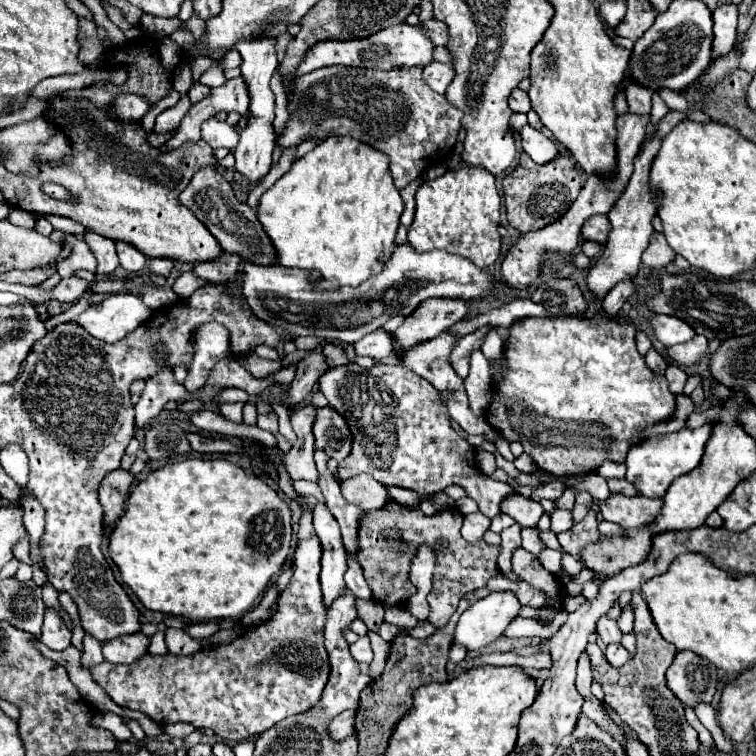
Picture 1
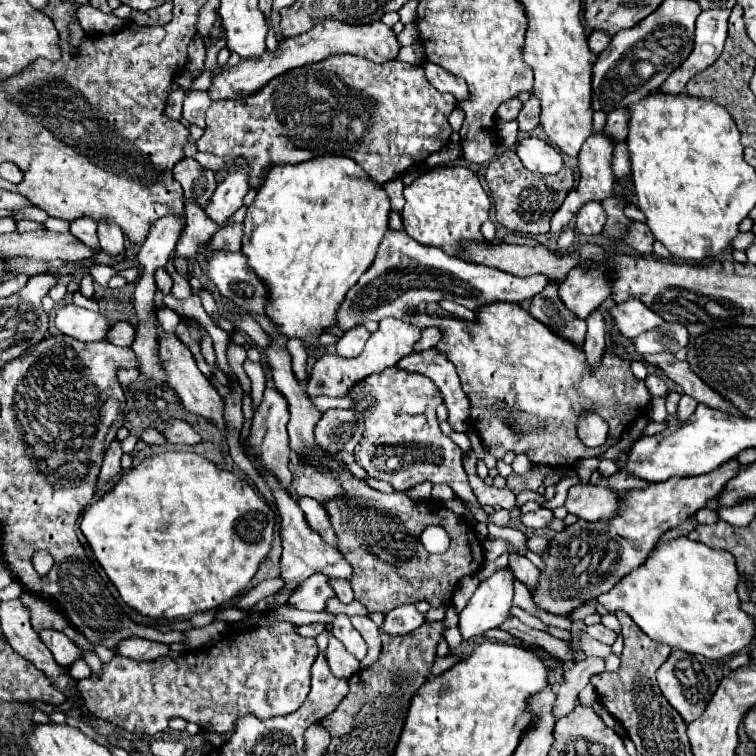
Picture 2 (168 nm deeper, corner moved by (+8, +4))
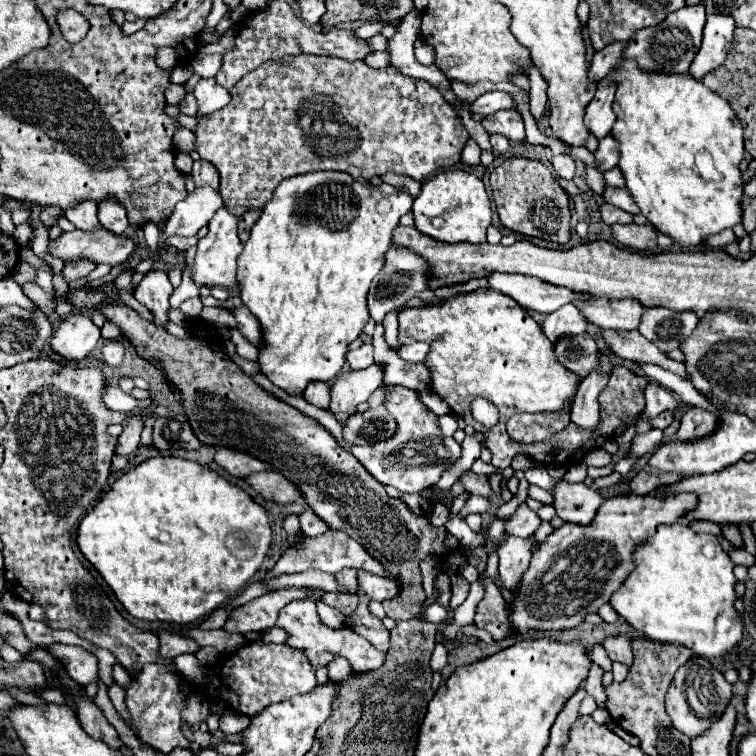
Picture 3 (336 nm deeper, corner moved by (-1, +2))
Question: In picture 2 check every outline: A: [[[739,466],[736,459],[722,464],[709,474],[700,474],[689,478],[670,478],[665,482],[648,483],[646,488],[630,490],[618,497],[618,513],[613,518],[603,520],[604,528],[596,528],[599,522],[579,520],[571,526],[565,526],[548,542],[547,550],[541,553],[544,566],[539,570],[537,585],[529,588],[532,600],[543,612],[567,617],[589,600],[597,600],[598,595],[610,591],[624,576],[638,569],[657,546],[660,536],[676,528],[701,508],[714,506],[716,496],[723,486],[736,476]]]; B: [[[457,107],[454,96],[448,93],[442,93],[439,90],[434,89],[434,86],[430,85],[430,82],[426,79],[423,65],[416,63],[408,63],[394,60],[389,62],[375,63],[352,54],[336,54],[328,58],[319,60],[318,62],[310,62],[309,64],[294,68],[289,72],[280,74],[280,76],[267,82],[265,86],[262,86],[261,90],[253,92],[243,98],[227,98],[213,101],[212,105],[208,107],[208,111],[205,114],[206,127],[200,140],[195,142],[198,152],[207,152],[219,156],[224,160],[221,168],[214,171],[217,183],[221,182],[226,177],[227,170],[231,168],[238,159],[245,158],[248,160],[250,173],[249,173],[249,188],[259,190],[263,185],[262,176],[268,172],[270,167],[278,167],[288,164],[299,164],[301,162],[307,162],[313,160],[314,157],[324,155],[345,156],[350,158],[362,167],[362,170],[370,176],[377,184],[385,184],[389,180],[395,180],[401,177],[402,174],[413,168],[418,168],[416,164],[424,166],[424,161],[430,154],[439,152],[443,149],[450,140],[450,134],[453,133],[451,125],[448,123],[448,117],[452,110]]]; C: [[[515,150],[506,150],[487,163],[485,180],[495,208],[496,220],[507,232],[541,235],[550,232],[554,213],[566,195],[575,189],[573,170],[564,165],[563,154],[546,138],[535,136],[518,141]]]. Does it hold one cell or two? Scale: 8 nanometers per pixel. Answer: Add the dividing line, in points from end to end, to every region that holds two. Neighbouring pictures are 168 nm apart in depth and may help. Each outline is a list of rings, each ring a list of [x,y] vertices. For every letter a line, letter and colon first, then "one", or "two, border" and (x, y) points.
A: one
B: one
C: two, border (515, 150), (521, 163), (537, 173), (555, 173), (563, 164)

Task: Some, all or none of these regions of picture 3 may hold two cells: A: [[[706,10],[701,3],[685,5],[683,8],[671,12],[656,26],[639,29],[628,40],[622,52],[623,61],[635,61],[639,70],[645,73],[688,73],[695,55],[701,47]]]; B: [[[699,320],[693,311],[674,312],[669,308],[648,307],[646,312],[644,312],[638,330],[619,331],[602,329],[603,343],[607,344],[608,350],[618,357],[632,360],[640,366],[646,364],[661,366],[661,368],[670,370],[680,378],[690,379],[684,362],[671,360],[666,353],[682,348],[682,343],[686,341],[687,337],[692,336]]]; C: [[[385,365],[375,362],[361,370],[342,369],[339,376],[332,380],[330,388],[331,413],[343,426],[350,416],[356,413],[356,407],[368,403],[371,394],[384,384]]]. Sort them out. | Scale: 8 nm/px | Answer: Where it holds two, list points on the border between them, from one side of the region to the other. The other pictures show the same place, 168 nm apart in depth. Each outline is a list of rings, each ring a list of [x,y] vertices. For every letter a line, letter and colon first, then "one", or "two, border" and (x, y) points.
A: one
B: two, border (637, 330), (651, 341), (665, 353)
C: one

